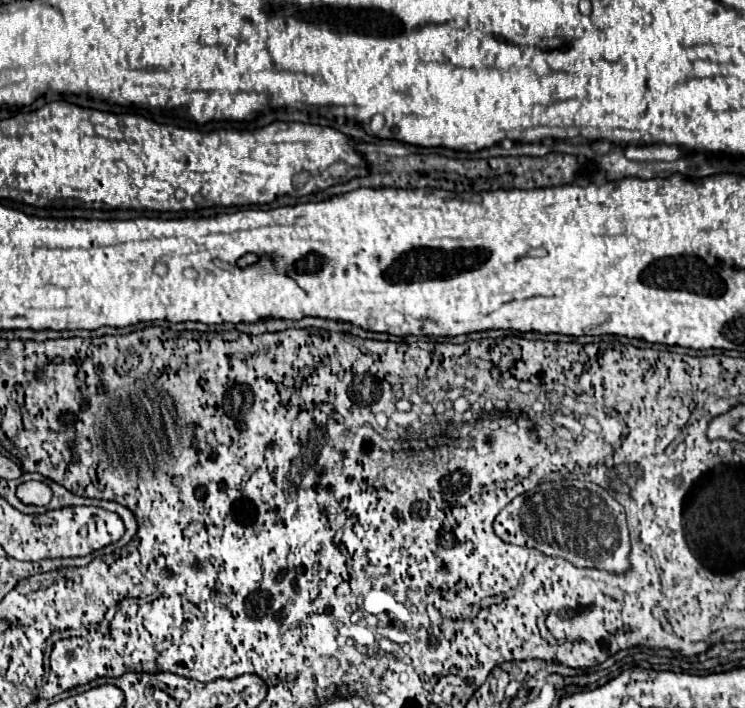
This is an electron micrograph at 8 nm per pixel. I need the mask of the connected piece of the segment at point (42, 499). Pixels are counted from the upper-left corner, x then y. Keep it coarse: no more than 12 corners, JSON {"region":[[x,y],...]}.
{"region":[[23,482],[17,498],[23,504],[47,506],[51,488],[45,482]]}

